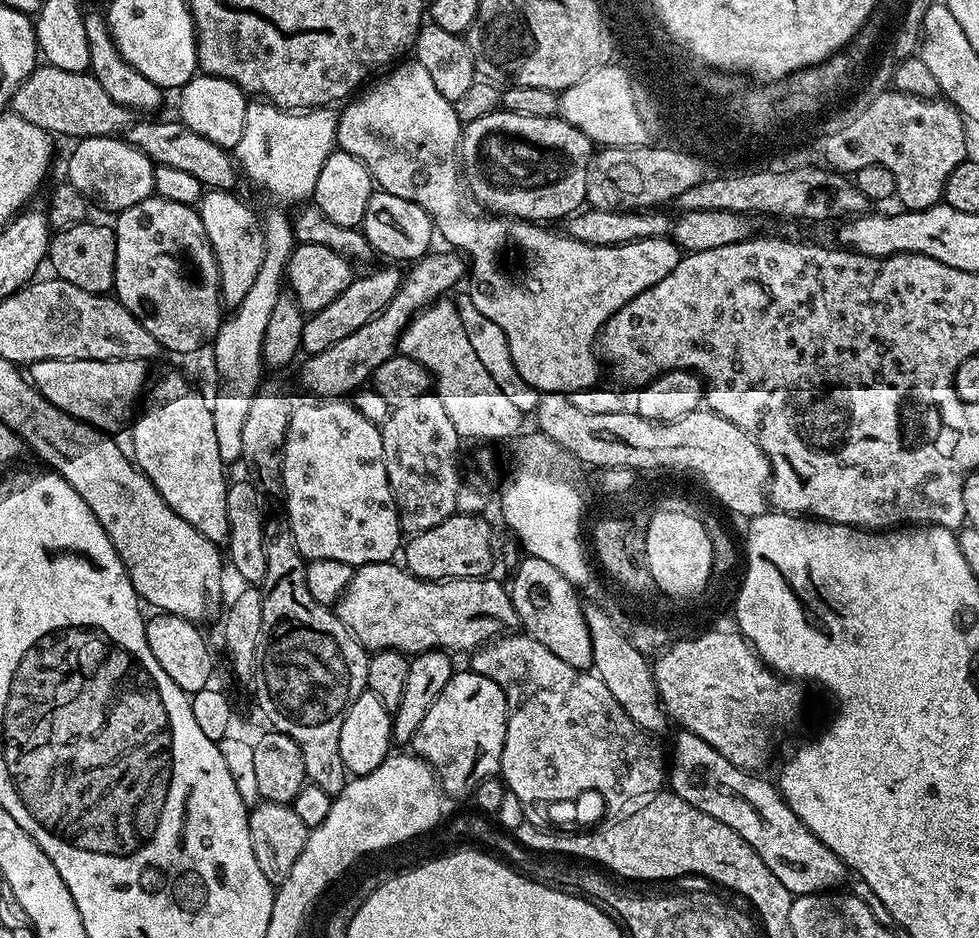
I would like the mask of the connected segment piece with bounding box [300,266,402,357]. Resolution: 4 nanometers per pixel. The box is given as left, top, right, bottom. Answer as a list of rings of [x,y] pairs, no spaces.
[[[388,267],[392,268],[380,268],[377,272],[370,273],[369,276],[357,275],[350,282],[350,286],[346,286],[346,290],[342,290],[342,294],[338,294],[338,298],[334,298],[334,302],[330,302],[330,306],[322,306],[322,310],[311,313],[305,319],[300,347],[309,357],[334,346],[336,342],[346,338],[348,334],[354,333],[354,330],[364,323],[370,322],[382,312],[399,290],[402,279],[401,269],[396,269],[399,267]]]

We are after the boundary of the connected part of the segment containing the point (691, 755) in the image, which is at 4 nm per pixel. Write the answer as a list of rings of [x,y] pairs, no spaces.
[[[683,730],[677,731],[677,733],[676,749],[673,750],[672,756],[670,752],[670,788],[678,798],[682,798],[686,802],[690,802],[690,806],[710,814],[710,818],[718,818],[718,822],[730,826],[730,830],[737,832],[757,852],[762,858],[762,862],[766,862],[766,866],[770,866],[774,878],[778,878],[778,882],[782,882],[782,886],[786,886],[786,890],[790,890],[793,897],[809,896],[815,892],[831,892],[843,885],[840,883],[844,880],[846,869],[838,858],[838,854],[834,854],[834,850],[827,848],[800,821],[798,814],[794,814],[794,810],[790,810],[790,806],[780,794],[779,787],[773,781],[771,784],[770,781],[763,780],[760,774],[753,774],[751,771],[726,762],[726,758],[722,758],[722,754],[718,754],[718,750],[714,750],[714,746],[702,742],[702,738],[698,738],[698,734]]]

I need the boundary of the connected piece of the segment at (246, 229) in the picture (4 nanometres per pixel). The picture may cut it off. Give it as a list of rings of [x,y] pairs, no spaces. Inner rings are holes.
[[[208,190],[200,198],[198,211],[202,218],[202,226],[206,226],[206,238],[210,238],[210,246],[216,255],[216,265],[220,271],[220,298],[225,305],[235,306],[246,298],[250,286],[254,286],[254,278],[258,278],[258,270],[262,270],[262,262],[266,254],[264,245],[264,225],[261,217],[248,204],[243,204],[232,190]]]

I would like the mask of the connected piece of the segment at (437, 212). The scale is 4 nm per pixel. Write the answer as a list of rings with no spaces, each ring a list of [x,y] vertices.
[[[415,62],[404,63],[397,63],[384,74],[389,76],[381,75],[381,80],[373,88],[365,87],[359,95],[343,105],[344,112],[342,108],[336,121],[339,151],[354,154],[354,158],[361,160],[370,170],[379,191],[398,194],[398,198],[406,198],[425,208],[428,215],[434,218],[435,231],[444,235],[448,243],[445,245],[467,257],[470,261],[470,278],[472,274],[470,293],[474,305],[491,322],[502,328],[509,342],[514,366],[530,387],[540,394],[569,394],[597,387],[599,380],[596,379],[600,376],[600,368],[602,372],[602,364],[594,349],[598,344],[600,329],[614,313],[626,306],[626,302],[630,302],[630,298],[662,282],[662,278],[666,278],[666,274],[678,266],[681,249],[676,247],[675,240],[665,237],[646,237],[645,240],[628,241],[620,245],[588,245],[563,231],[555,232],[552,229],[555,227],[540,222],[485,214],[474,206],[462,183],[458,164],[456,168],[462,125],[455,103],[438,94],[438,86],[434,86],[430,73],[423,66]]]

